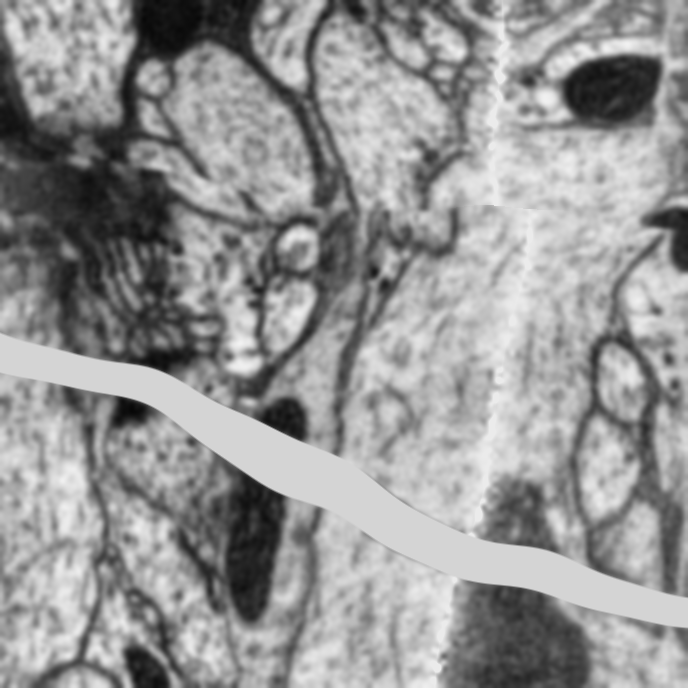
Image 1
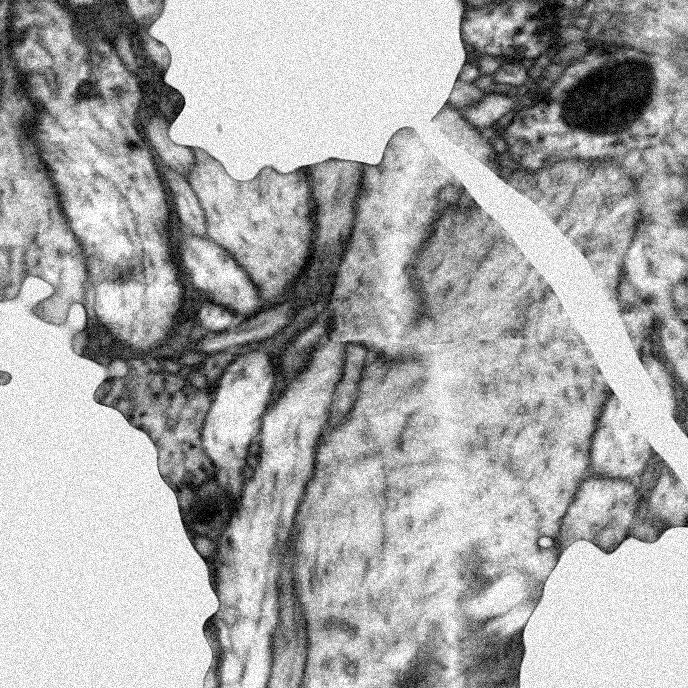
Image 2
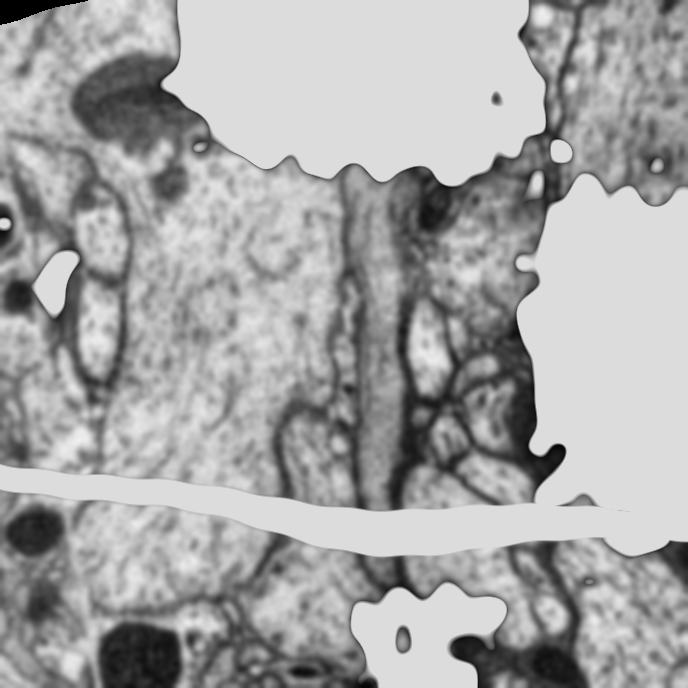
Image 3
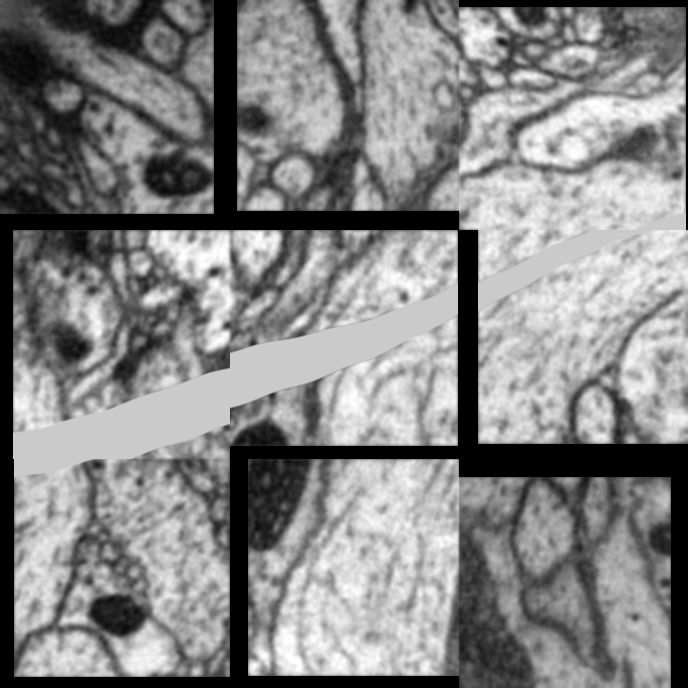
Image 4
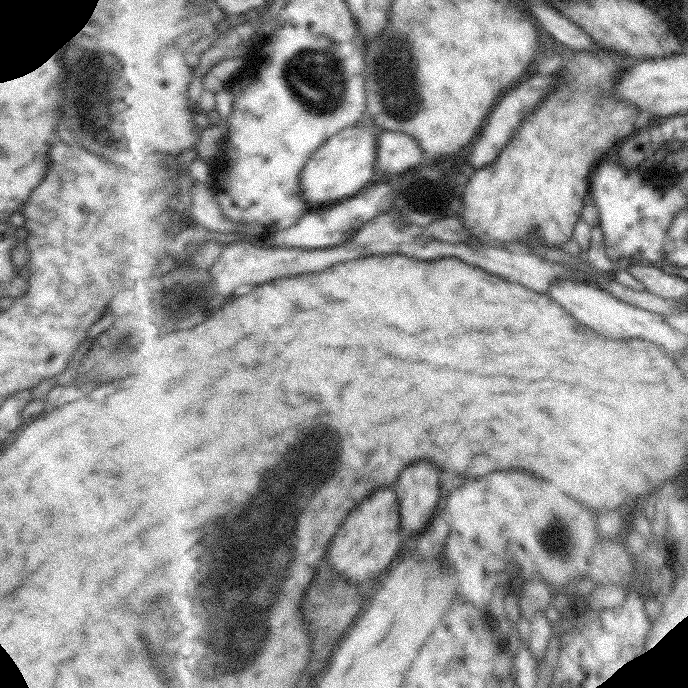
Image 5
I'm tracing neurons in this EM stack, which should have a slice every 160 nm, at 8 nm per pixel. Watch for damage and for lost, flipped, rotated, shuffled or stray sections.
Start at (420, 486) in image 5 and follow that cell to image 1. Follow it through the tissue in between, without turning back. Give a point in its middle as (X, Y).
(624, 388)

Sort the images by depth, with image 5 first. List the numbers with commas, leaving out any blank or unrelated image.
5, 4, 1, 3, 2

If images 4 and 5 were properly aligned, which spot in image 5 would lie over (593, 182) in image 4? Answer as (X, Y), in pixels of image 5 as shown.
(591, 356)

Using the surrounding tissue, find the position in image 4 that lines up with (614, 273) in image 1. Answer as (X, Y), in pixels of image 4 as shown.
(627, 323)

